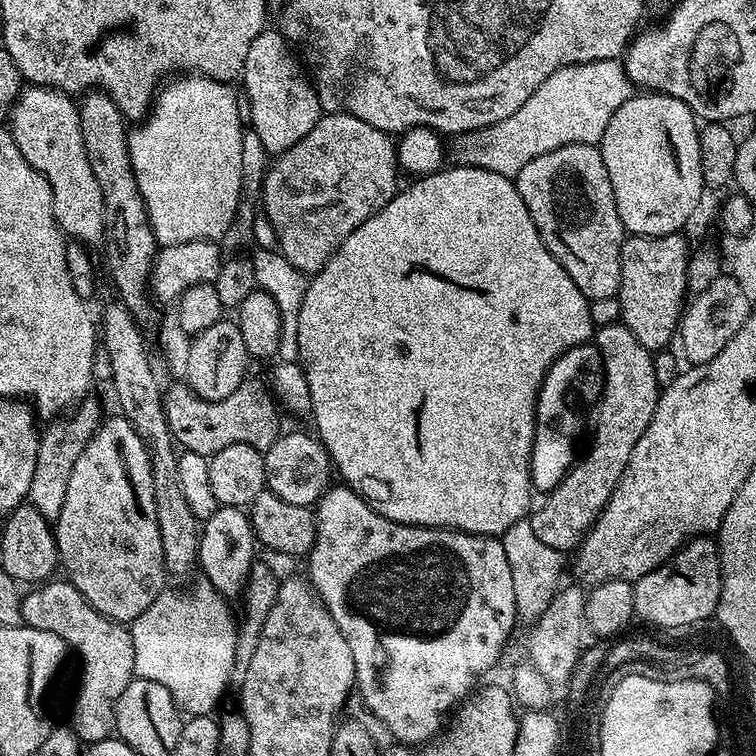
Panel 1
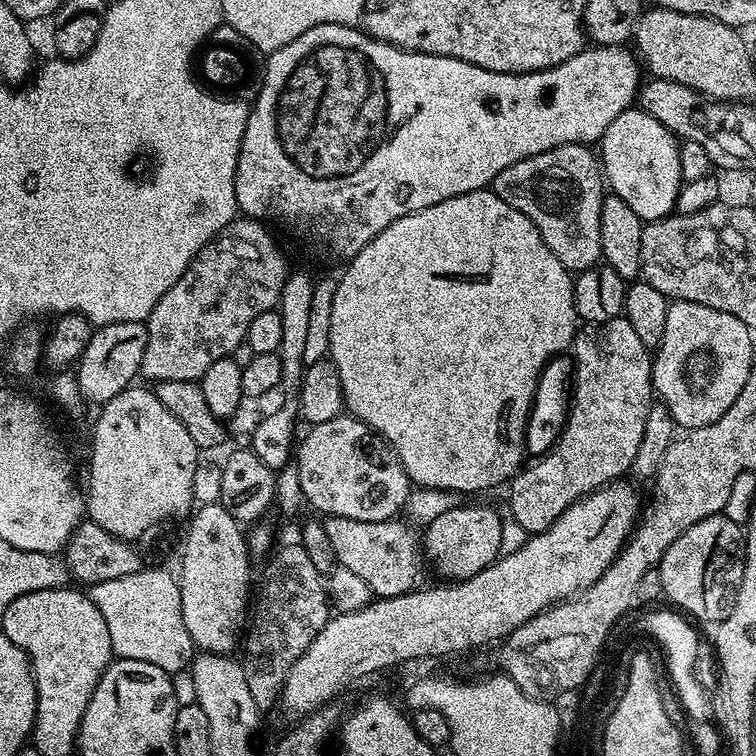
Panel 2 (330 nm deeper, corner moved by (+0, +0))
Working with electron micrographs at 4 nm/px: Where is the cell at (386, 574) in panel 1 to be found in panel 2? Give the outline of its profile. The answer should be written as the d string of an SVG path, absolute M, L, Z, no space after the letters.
M457 503L454 510L446 510L434 522L430 522L422 532L422 556L432 563L432 568L448 582L468 580L483 568L495 564L501 555L502 522L501 513L487 508L484 504Z

